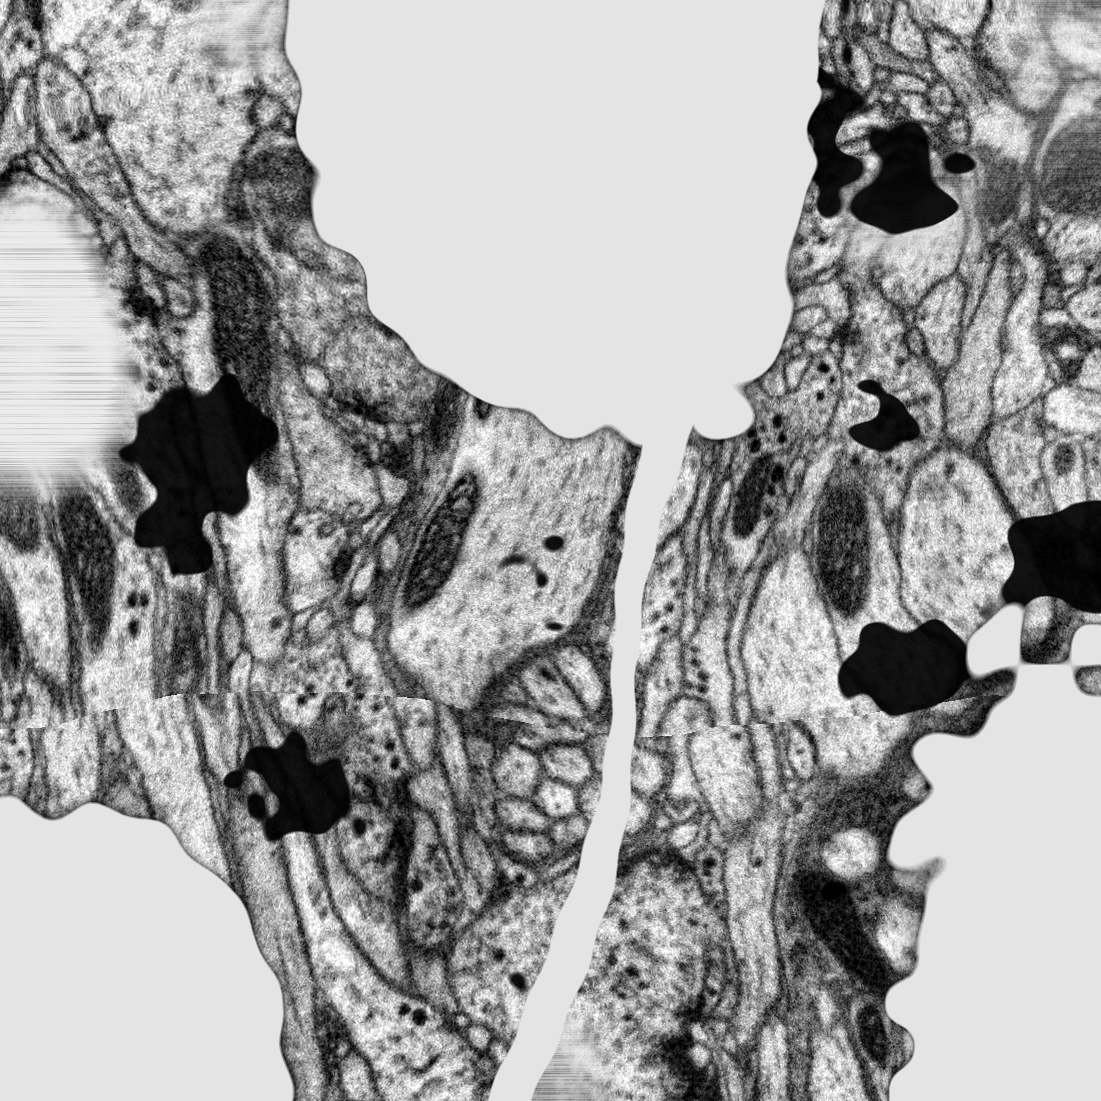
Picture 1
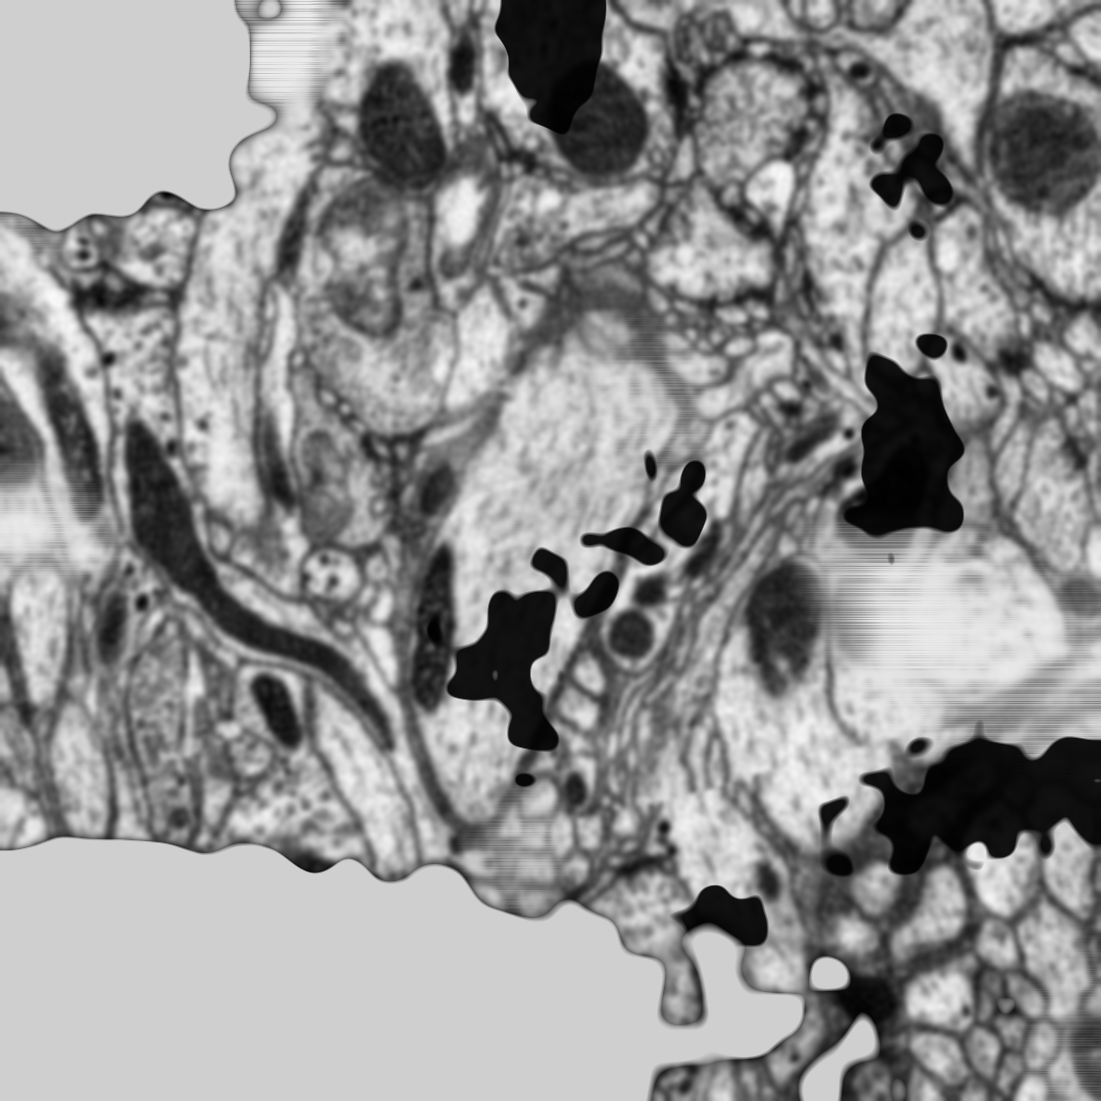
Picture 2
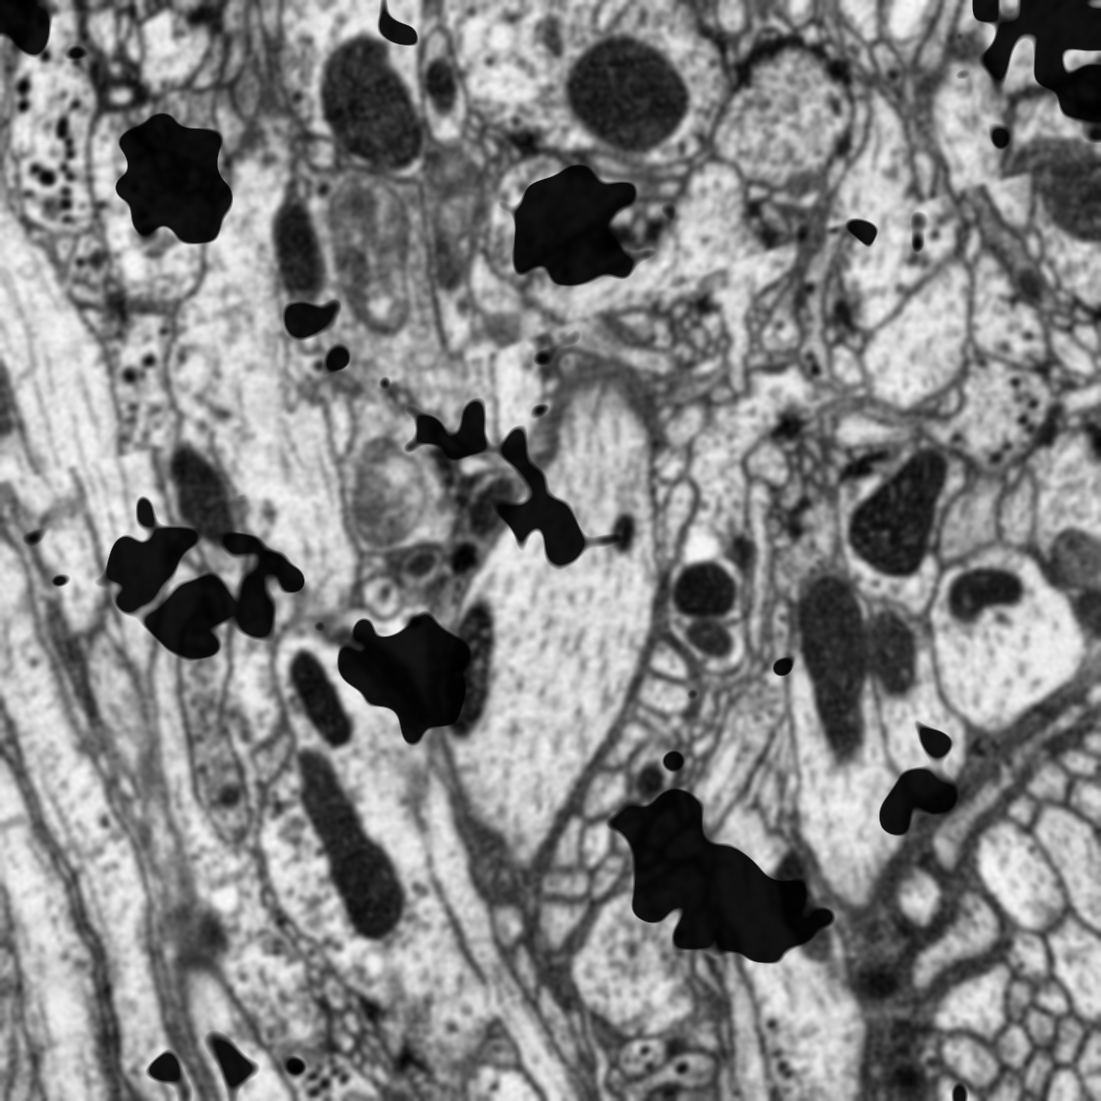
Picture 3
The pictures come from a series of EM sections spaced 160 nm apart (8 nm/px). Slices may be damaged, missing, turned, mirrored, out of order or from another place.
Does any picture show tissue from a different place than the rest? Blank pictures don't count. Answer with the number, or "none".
none

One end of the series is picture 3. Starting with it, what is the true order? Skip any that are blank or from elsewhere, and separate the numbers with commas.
3, 2, 1

